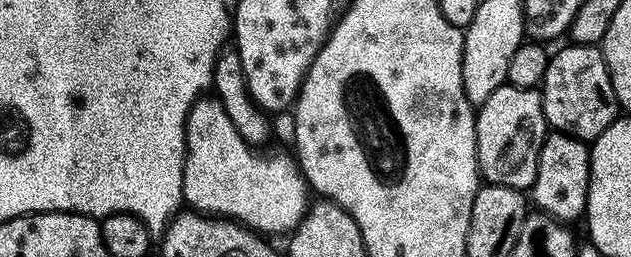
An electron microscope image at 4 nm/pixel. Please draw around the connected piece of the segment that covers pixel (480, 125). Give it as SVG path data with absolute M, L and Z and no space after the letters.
M504 83L501 87L497 87L497 91L493 91L493 95L489 95L489 99L485 99L485 103L478 106L475 114L475 130L477 131L477 159L479 160L480 178L488 185L500 185L501 187L513 187L524 191L530 190L537 179L538 173L538 156L541 155L543 141L549 134L549 126L545 119L545 111L543 110L543 94L538 88L526 89L525 87L517 87Z

